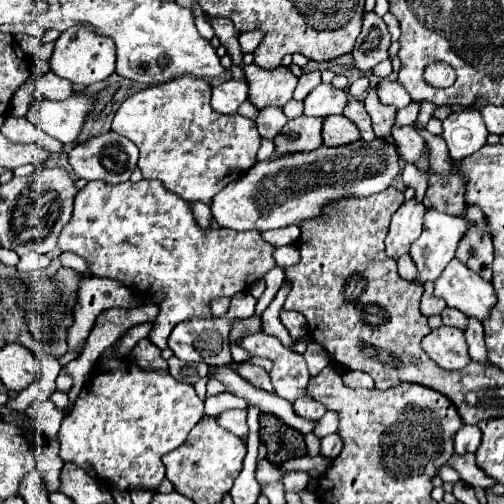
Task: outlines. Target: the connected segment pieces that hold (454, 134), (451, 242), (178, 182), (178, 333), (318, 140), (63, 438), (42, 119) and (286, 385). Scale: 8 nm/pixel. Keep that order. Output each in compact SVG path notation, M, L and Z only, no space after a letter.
M460 111L452 113L442 121L444 141L448 145L452 159L464 159L486 145L488 129L480 111Z
M474 205L468 207L466 215L462 215L462 217L454 217L454 215L446 215L446 213L438 213L438 211L426 211L424 231L410 247L410 257L418 267L418 283L438 279L438 275L444 271L444 267L452 261L452 257L456 253L456 243L462 239L468 223L474 223L476 227L488 227L488 221L484 219L484 213L480 209L476 209Z
M180 77L170 83L148 87L130 99L126 99L112 123L112 131L128 137L138 149L140 159L138 167L142 169L144 179L158 179L168 191L184 199L186 203L202 201L212 203L212 197L222 191L228 183L244 175L256 163L256 151L260 147L260 133L252 119L242 115L222 115L210 107L212 87L206 79L198 77Z
M240 291L240 295L232 297L230 309L222 317L214 317L214 315L212 317L194 317L194 319L178 323L168 339L168 347L174 351L174 355L178 359L204 361L210 367L229 366L236 370L238 363L232 363L232 355L230 355L230 331L236 321L252 317L254 307L256 307L256 299L250 295L250 291Z
M300 115L296 119L290 119L284 125L284 131L274 139L276 151L274 157L286 155L286 153L298 153L298 151L314 151L322 147L322 123L324 119Z
M114 347L104 351L100 357L100 367L94 377L86 383L84 391L80 393L72 413L64 417L60 427L60 459L72 461L80 465L88 475L100 479L108 487L130 491L134 487L144 487L156 493L156 487L164 479L164 465L162 455L180 447L192 427L202 419L204 403L198 399L192 385L180 383L172 379L168 371L140 371L132 361L118 361L114 357Z
M70 95L64 101L38 99L26 113L26 119L64 145L76 143L84 121L94 111L96 99L96 95Z
M266 333L250 335L242 341L242 347L258 357L268 357L274 363L270 379L278 397L294 401L304 395L304 387L310 379L306 361L302 355L286 349L276 337Z

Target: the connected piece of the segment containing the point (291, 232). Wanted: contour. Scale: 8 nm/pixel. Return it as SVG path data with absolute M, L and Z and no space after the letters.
M290 225L263 232L262 237L266 242L276 247L292 245L295 244L300 237L300 228L297 225Z

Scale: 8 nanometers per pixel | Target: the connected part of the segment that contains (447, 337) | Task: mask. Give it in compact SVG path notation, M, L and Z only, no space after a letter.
M442 325L440 329L434 329L424 337L422 347L430 355L430 359L446 371L458 371L470 363L464 333L456 331L456 327Z

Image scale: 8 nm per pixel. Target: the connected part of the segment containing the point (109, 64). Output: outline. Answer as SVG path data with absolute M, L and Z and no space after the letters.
M70 27L68 31L64 31L58 37L50 59L50 67L58 77L64 77L72 83L80 83L86 87L110 77L114 73L114 63L116 63L114 41L104 35L96 35L94 31L88 31L84 27Z

